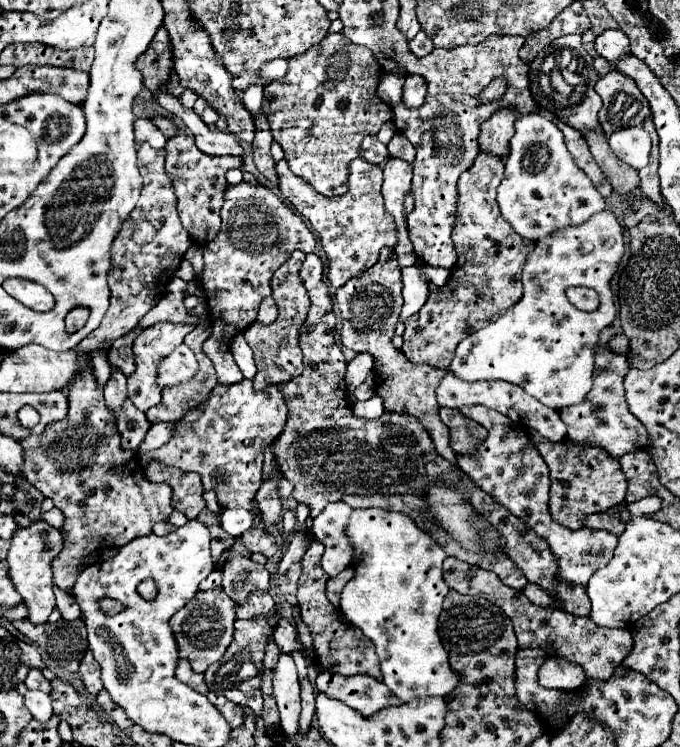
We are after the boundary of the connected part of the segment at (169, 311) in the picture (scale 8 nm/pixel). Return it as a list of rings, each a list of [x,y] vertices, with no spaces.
[[[173,278],[169,282],[169,294],[155,306],[151,308],[151,312],[137,324],[137,328],[147,328],[153,326],[159,320],[169,320],[169,322],[191,322],[191,324],[199,324],[203,322],[201,318],[189,316],[185,306],[183,306],[183,298],[185,298],[185,282],[181,278]]]

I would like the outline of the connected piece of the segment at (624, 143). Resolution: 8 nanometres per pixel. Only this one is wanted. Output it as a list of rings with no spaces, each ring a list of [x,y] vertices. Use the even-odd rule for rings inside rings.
[[[641,126],[613,132],[609,136],[609,144],[613,152],[629,166],[645,166],[649,162],[651,138]]]

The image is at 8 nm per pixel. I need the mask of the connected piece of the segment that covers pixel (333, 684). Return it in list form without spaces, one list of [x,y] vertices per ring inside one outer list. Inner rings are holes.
[[[321,672],[315,680],[315,686],[321,694],[341,700],[343,704],[355,708],[363,716],[371,716],[387,706],[399,706],[403,700],[391,696],[391,690],[371,678],[371,676],[335,676],[331,672]]]

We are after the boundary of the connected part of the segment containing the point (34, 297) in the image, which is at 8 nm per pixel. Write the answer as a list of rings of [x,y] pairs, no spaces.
[[[9,278],[3,282],[3,288],[31,310],[51,310],[55,304],[53,294],[45,286],[27,278]]]

